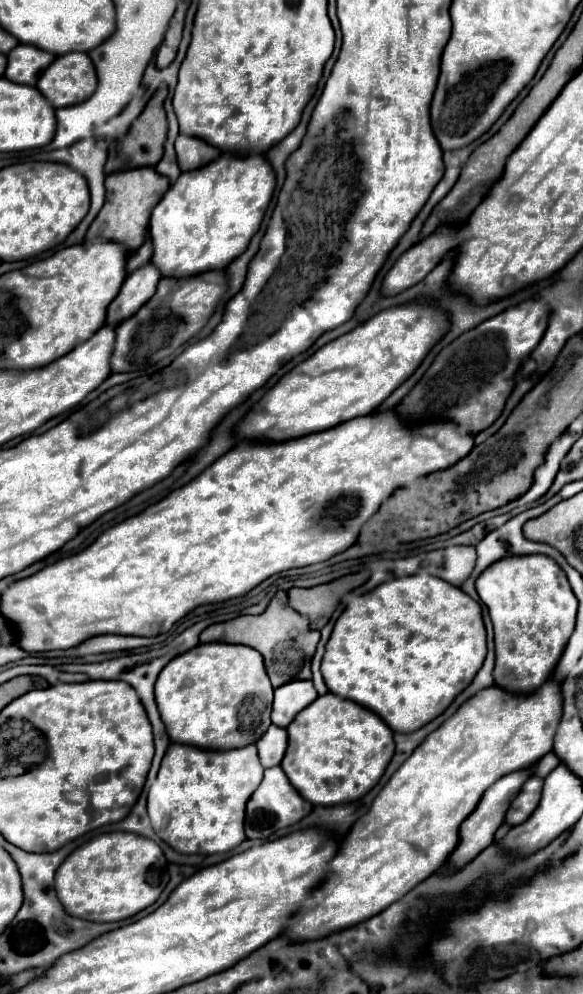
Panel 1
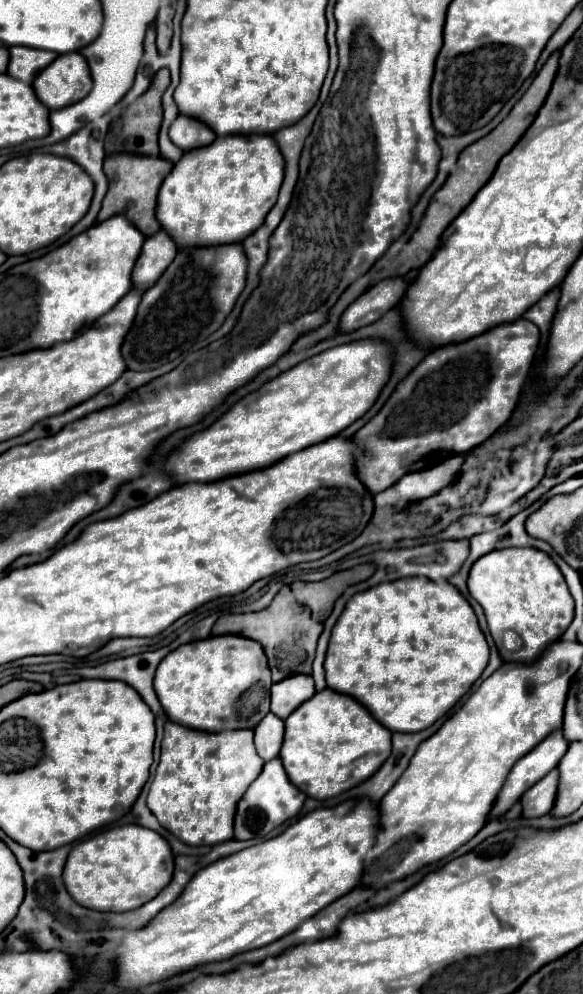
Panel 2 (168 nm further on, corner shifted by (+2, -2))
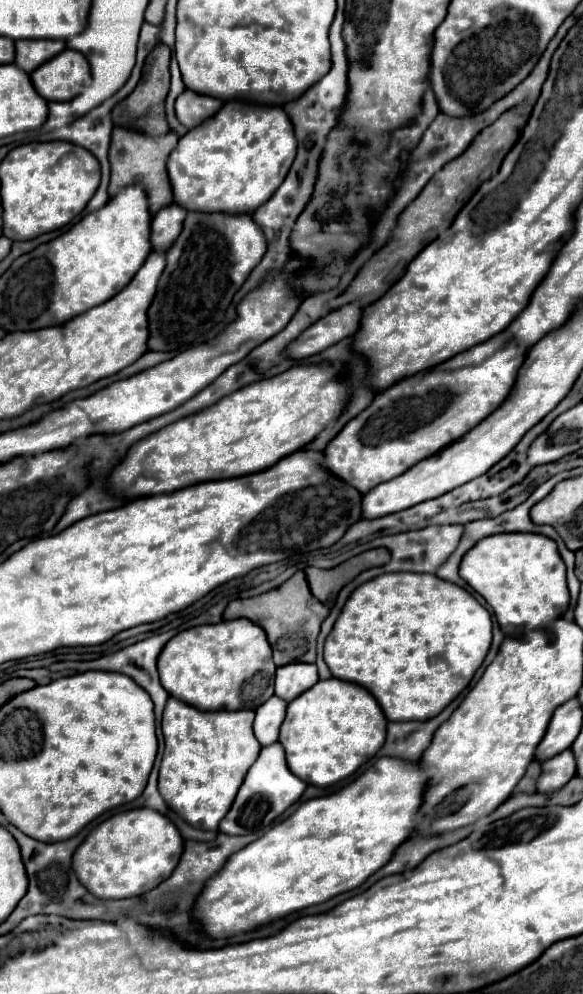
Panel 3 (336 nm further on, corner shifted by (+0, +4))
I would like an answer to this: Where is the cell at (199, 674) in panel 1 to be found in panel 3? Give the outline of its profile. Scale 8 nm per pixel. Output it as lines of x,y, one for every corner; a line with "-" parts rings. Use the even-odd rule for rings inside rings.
248,619
198,625
174,635
158,657
162,687
172,697
204,711
256,709
274,695
272,647
266,633

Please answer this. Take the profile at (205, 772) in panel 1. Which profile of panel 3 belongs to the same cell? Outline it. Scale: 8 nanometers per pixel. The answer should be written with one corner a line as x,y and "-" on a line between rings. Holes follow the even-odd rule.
170,697
166,703
164,719
162,719
162,733
166,741
164,759
160,765
160,781
158,789
170,809
174,809
186,823
198,829
216,831
220,819
230,809
242,779
246,777
248,767
258,759
262,745
252,733
254,711
252,709
238,709
238,711
200,711
176,697

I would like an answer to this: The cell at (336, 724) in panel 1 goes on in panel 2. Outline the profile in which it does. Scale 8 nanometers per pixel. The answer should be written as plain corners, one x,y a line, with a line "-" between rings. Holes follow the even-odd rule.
324,689
312,695
286,719
280,759
288,779
308,797
324,801
372,777
390,755
392,733
380,725
358,701

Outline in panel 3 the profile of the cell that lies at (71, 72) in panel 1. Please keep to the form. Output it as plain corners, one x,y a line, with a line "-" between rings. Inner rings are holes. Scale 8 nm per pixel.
64,49
30,73
36,91
48,101
70,101
90,85
90,65
80,51

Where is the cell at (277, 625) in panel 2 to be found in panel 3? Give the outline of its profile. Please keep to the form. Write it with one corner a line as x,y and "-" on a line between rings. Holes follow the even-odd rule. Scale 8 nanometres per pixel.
296,571
288,581
284,581
280,587
270,589
262,595
250,597
250,599
234,599
224,611
224,619
238,619
246,617
266,629
268,641
274,649
274,663
278,667
288,663
314,663
316,659
316,637
320,633
320,623
326,619
328,609
314,599
310,593
310,587
306,583
306,573
-
292,629
294,629
294,647
292,647
-
294,653
294,657
292,657

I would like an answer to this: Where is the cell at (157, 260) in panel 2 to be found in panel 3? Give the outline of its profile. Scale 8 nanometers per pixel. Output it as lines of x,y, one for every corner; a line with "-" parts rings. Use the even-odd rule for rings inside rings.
170,203
152,219
152,247
154,251
166,251
182,231
186,209
178,203

